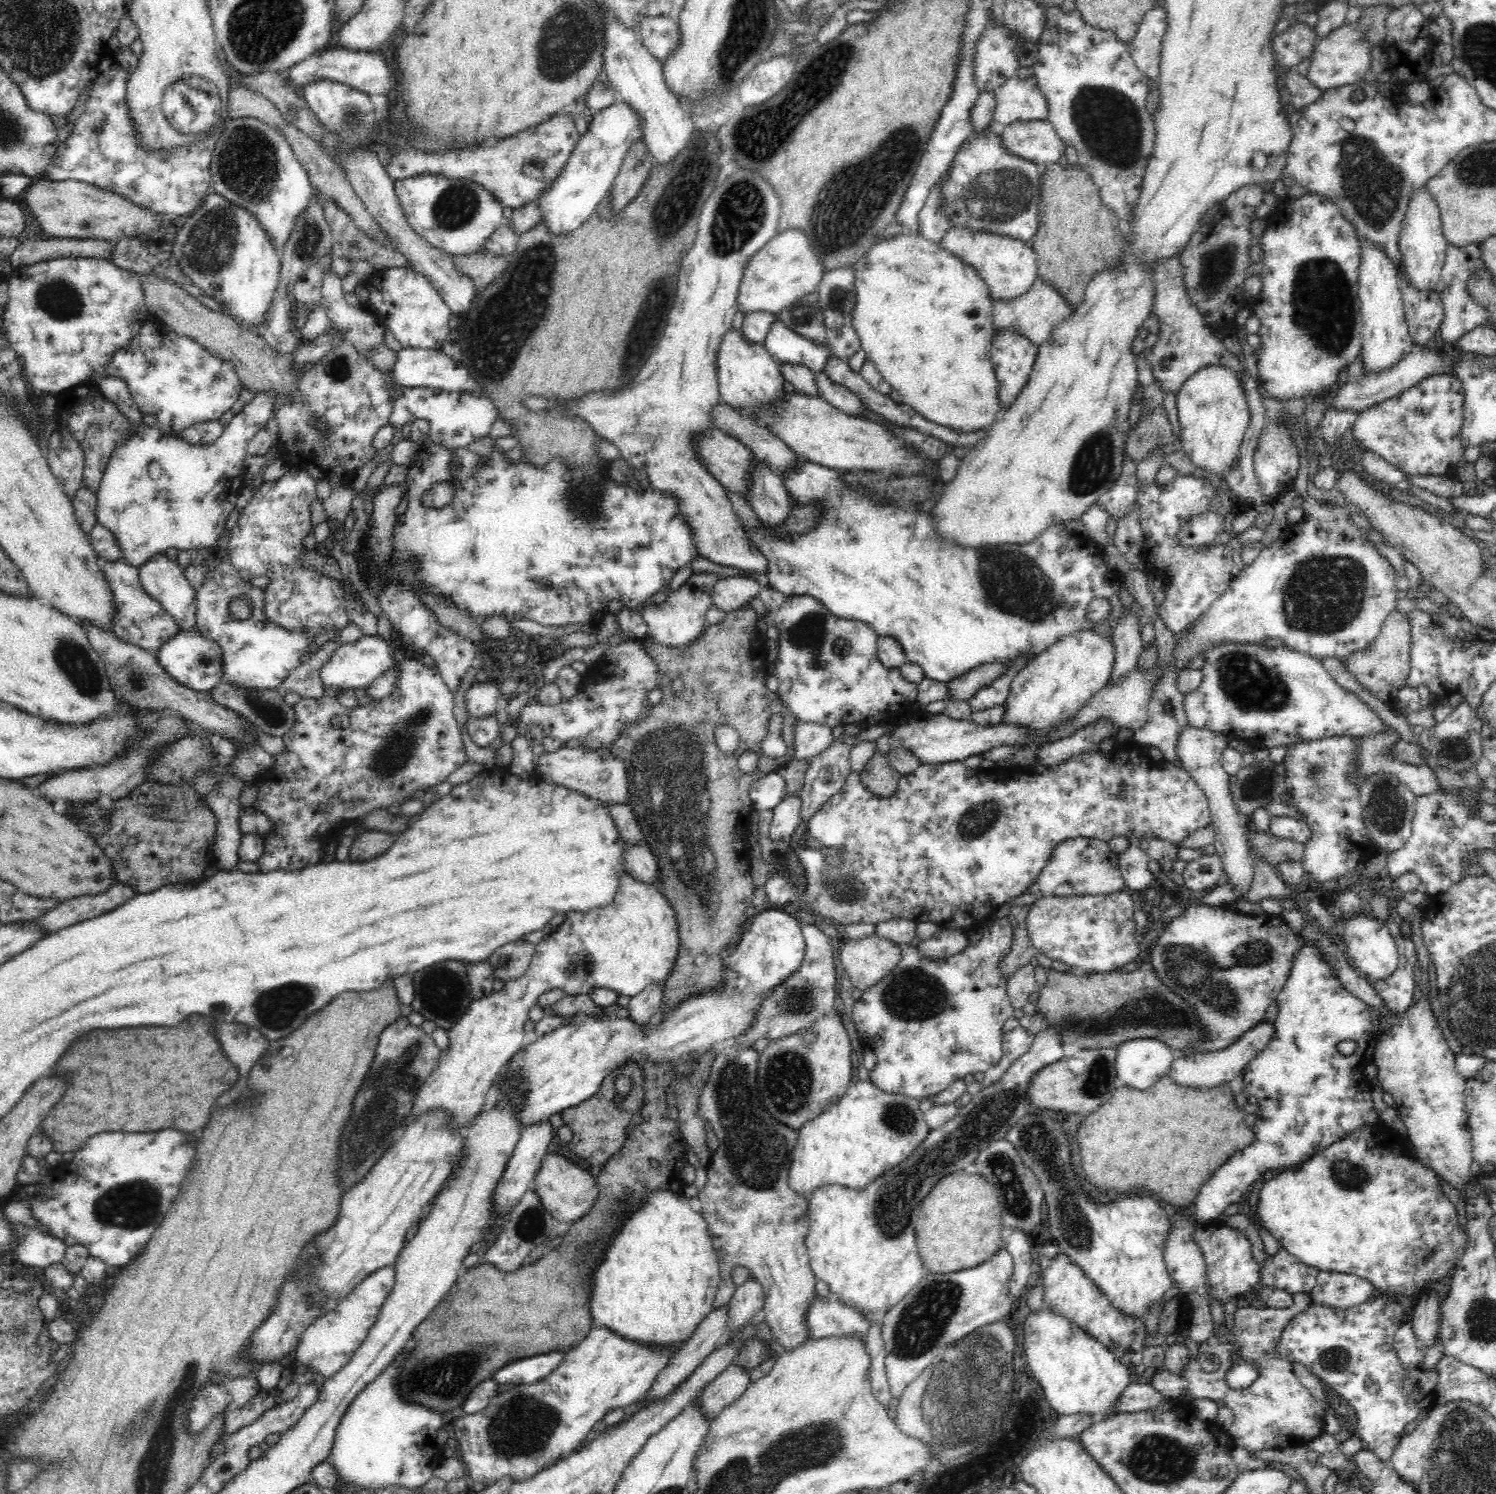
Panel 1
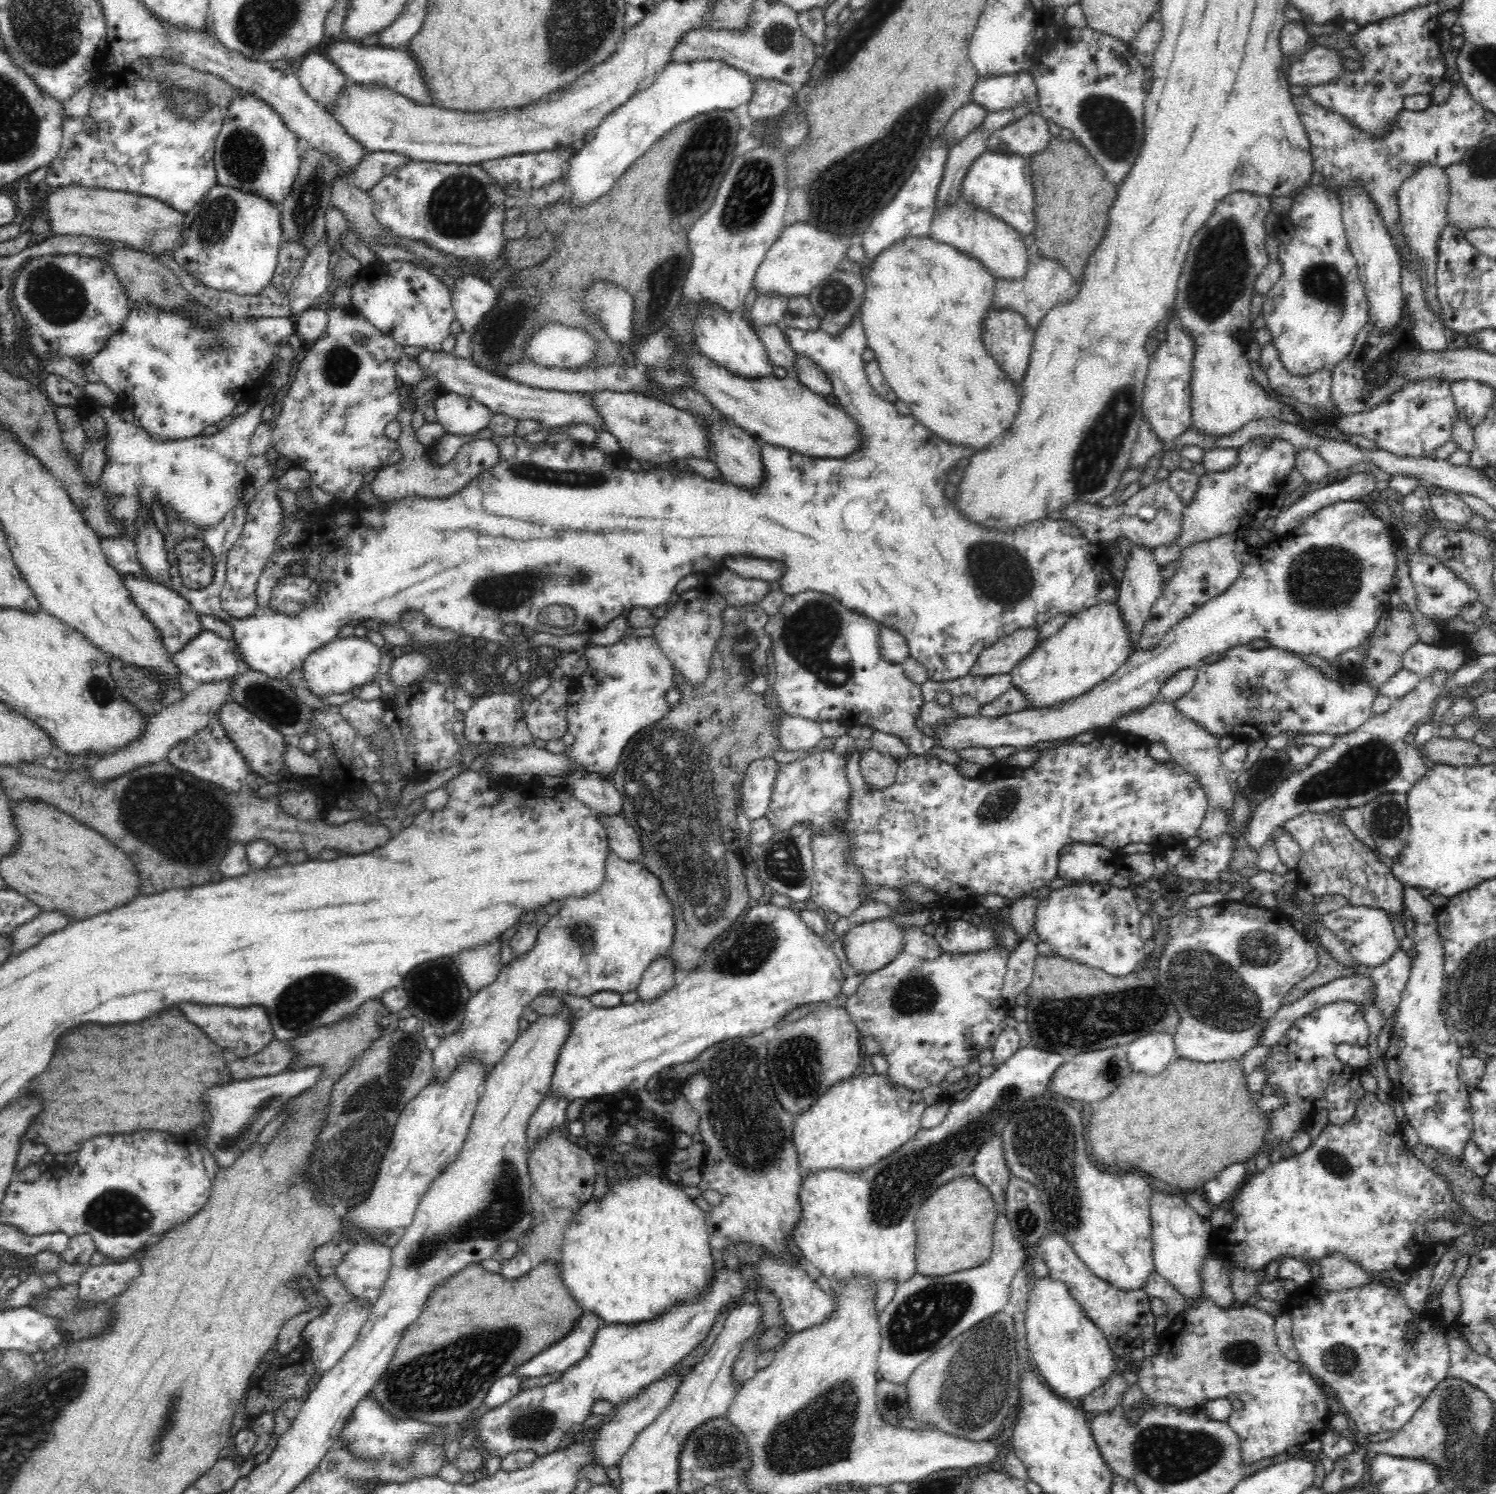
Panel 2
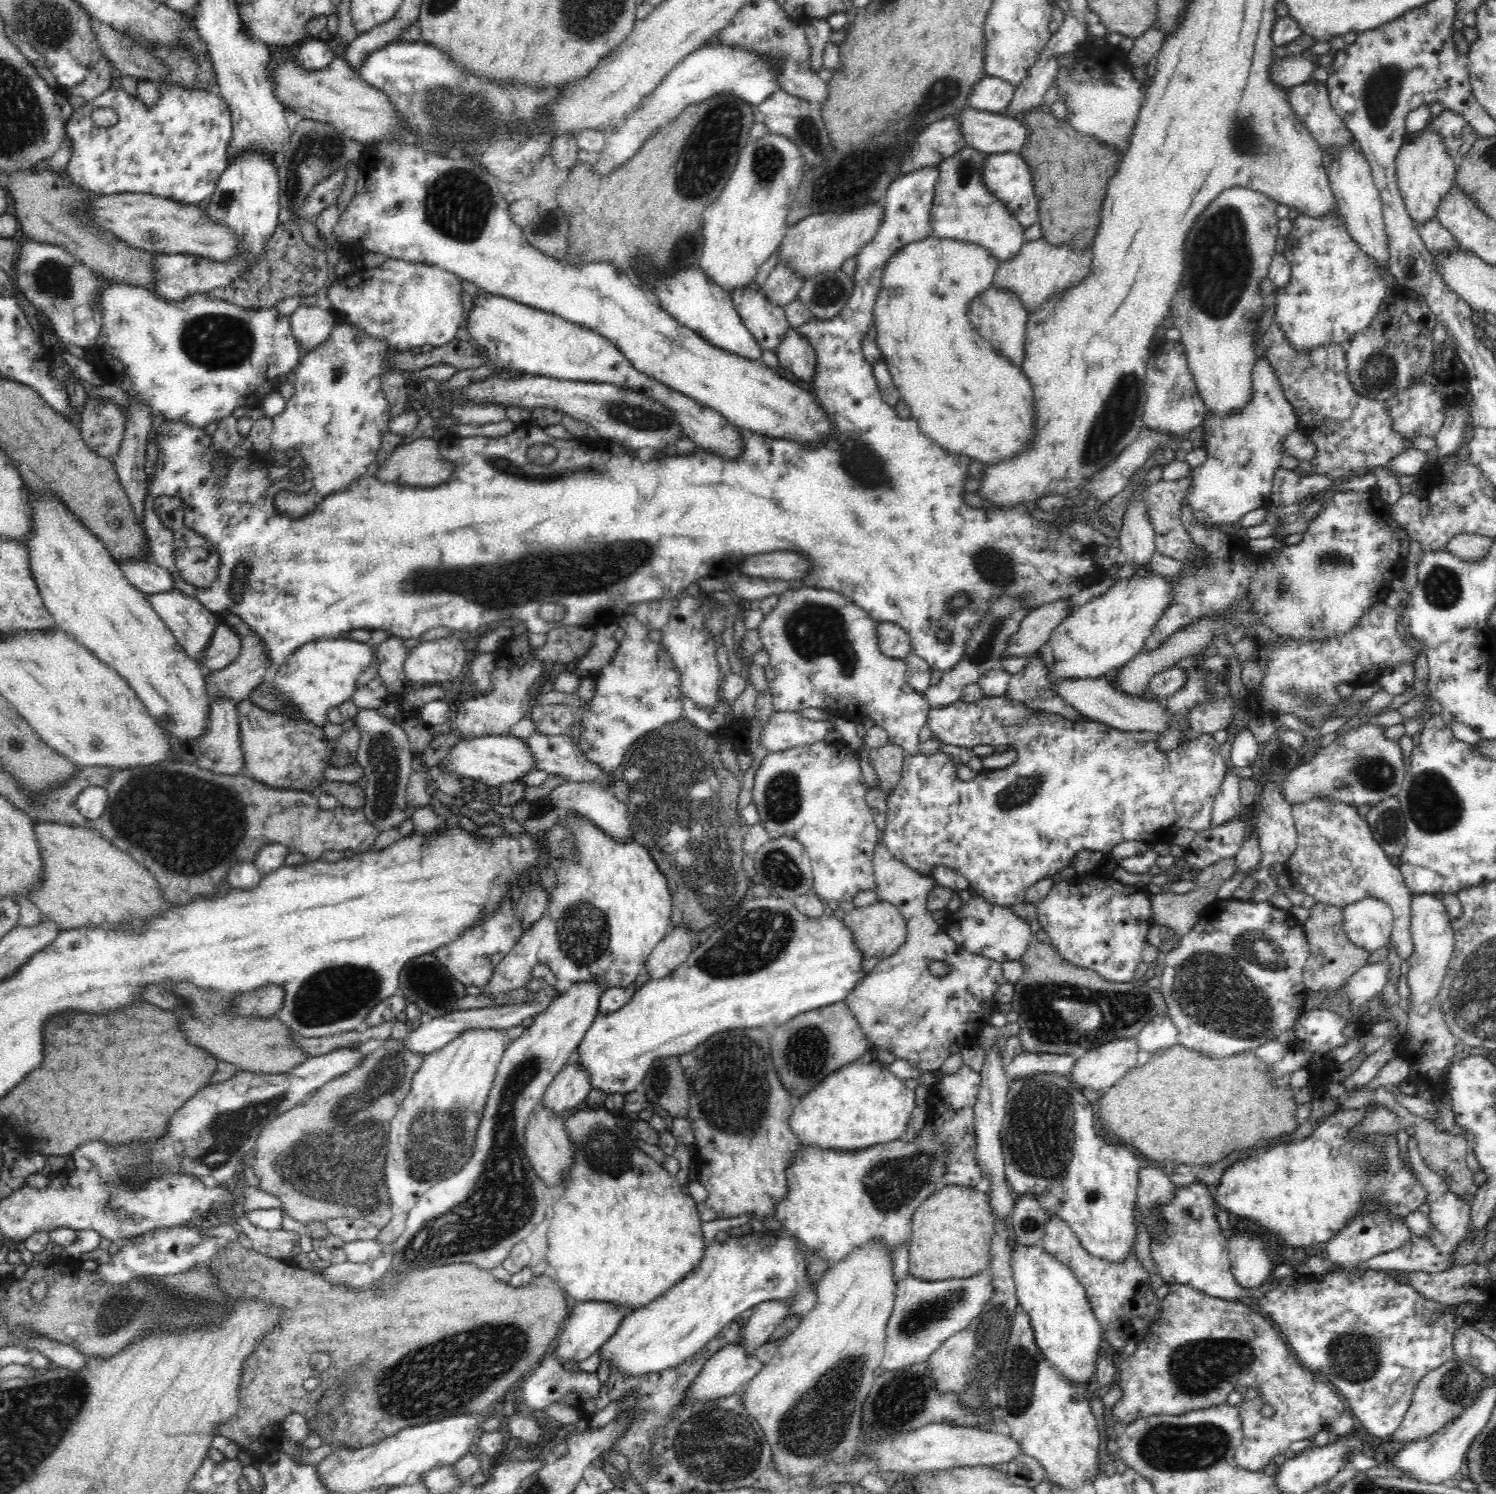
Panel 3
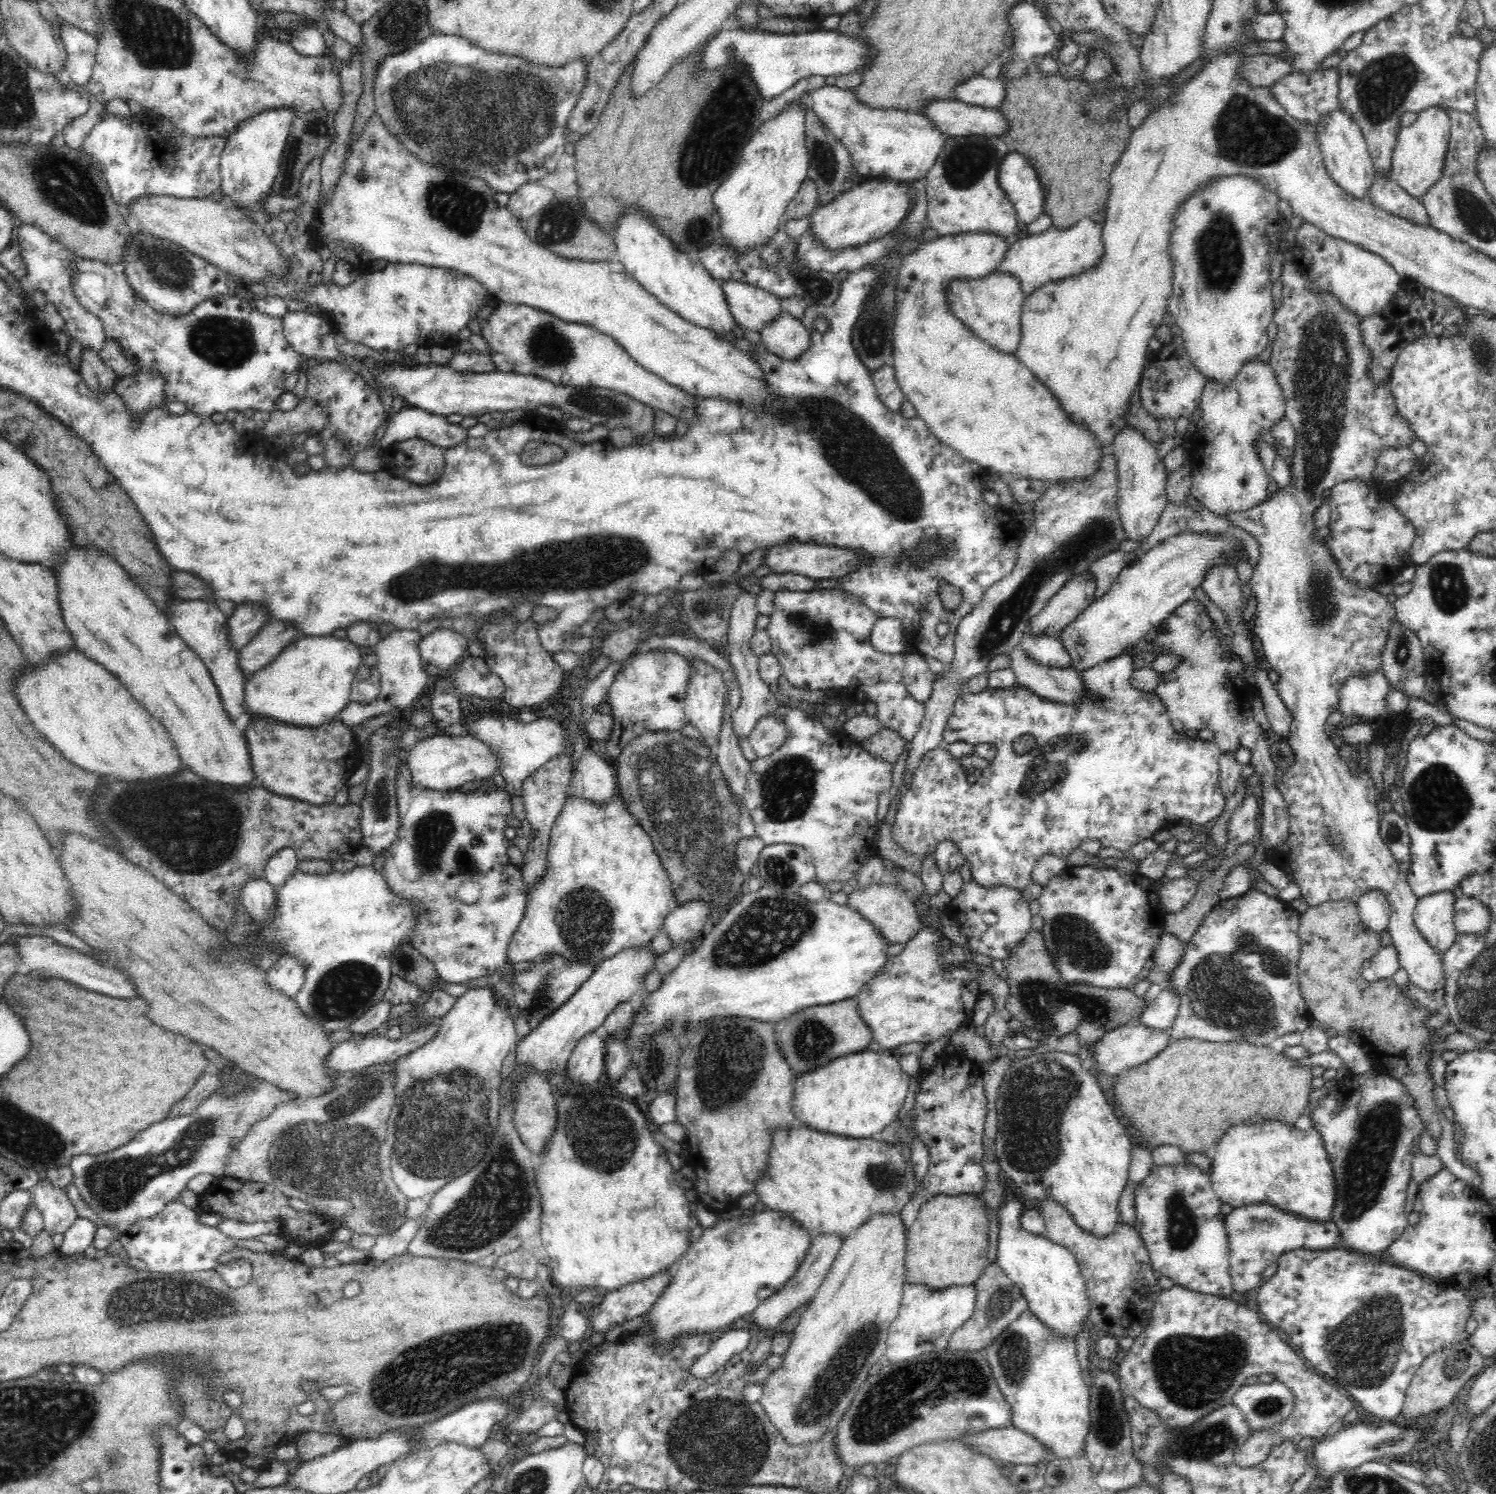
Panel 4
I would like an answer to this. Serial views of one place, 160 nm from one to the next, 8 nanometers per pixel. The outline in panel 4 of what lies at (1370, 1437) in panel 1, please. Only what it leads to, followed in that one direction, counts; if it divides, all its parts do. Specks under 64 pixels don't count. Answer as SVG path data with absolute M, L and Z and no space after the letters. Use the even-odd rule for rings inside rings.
M1345 1248L1333 1249L1329 1252L1295 1249L1282 1254L1278 1258L1277 1264L1276 1274L1268 1282L1261 1283L1258 1288L1260 1316L1280 1332L1287 1339L1289 1345L1297 1350L1301 1358L1309 1362L1312 1368L1334 1378L1340 1386L1354 1386L1348 1394L1358 1402L1359 1407L1364 1408L1364 1412L1371 1414L1372 1417L1378 1417L1378 1420L1382 1422L1391 1423L1401 1413L1412 1378L1427 1356L1433 1352L1443 1351L1452 1343L1467 1338L1469 1334L1465 1329L1466 1323L1474 1318L1474 1302L1478 1302L1478 1298L1480 1298L1479 1290L1475 1290L1477 1286L1471 1285L1467 1289L1460 1289L1457 1285L1452 1285L1443 1288L1438 1286L1437 1282L1432 1282L1418 1273L1412 1273L1398 1265L1390 1266L1390 1264L1379 1262L1379 1260L1371 1260L1371 1258L1365 1258L1363 1255L1353 1254Z

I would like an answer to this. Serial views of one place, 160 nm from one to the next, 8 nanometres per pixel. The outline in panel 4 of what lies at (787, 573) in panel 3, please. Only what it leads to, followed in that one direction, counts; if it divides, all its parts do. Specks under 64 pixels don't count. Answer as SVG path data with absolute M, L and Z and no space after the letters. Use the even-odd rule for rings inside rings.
M798 541L784 543L773 547L768 547L765 552L765 558L760 566L767 566L770 573L794 573L806 576L812 580L821 578L836 578L848 574L850 570L858 568L859 558L844 548L829 548L826 545L814 543L802 544Z

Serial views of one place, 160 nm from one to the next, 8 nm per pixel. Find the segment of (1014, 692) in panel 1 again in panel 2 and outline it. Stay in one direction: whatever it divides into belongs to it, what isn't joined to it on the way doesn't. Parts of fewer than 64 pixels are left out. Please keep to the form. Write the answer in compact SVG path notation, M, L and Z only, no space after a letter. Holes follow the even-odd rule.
M1102 603L1075 614L1056 634L1036 646L1013 668L1011 681L1026 697L1026 709L1055 707L1106 680L1132 653L1118 605Z

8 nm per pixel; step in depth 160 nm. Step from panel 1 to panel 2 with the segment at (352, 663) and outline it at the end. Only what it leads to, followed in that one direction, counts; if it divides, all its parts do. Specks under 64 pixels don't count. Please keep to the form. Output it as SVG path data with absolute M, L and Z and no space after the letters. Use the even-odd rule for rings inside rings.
M335 636L304 659L304 685L318 696L344 694L352 688L372 683L380 666L380 647L366 638Z

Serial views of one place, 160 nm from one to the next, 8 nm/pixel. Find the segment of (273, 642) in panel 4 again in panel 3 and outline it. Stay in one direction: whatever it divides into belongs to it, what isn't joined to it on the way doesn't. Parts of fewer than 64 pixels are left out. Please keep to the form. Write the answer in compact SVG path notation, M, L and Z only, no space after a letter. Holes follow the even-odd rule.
M222 612L218 614L218 617L224 625L228 625L228 627L238 635L241 651L236 657L236 660L231 662L226 668L219 671L212 671L204 676L204 691L206 691L206 695L208 695L208 706L216 699L228 699L228 701L232 701L232 703L244 701L248 692L252 690L256 684L260 684L265 677L270 676L267 669L269 667L272 668L272 663L270 663L270 659L268 659L268 655L266 655L266 651L264 651L264 645L260 643L258 635L253 633L250 627L242 622L242 619L228 612Z

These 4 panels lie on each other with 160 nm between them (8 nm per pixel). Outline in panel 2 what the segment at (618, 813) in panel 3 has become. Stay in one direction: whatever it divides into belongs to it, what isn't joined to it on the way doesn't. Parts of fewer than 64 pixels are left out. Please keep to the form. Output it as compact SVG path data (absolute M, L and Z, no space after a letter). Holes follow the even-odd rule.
M599 816L606 828L610 851L630 863L642 863L643 846L638 834L629 826L623 816Z

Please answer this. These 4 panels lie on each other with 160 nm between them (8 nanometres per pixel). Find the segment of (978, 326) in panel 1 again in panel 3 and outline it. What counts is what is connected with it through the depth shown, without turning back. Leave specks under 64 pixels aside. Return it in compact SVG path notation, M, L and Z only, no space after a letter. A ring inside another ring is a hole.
M934 236L926 237L923 240L911 242L902 246L894 256L890 256L890 260L886 260L886 266L882 272L880 289L874 302L873 325L877 335L877 346L881 353L881 360L888 367L892 382L896 385L898 392L907 406L910 408L911 419L916 420L921 428L921 431L930 440L933 440L937 445L946 449L949 453L956 453L976 458L983 464L996 463L999 460L1010 458L1013 454L1017 454L1024 444L1027 444L1031 438L1030 427L1033 426L1033 404L1032 390L1028 383L1028 378L1020 367L1012 364L1008 359L1000 357L994 348L985 340L982 339L977 330L974 328L968 318L970 304L978 298L979 295L986 293L993 286L993 279L997 272L998 261L994 256L990 255L988 249L979 247L976 244L968 244L962 241L954 241L952 239L938 238Z

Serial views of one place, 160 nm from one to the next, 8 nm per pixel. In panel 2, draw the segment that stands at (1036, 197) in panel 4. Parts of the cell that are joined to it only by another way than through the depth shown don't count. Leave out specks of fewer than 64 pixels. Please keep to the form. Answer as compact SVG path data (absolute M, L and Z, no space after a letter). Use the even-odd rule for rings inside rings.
M984 151L964 175L960 196L970 207L998 217L1023 237L1035 229L1035 194L1029 158Z

